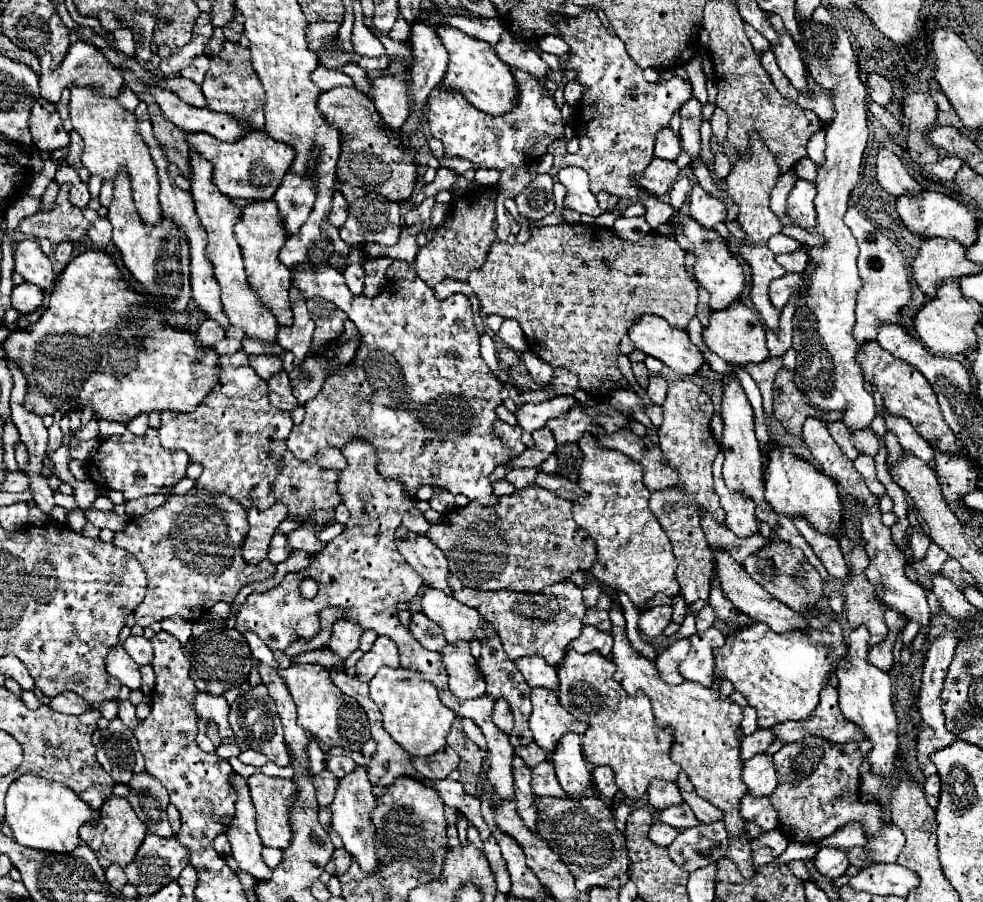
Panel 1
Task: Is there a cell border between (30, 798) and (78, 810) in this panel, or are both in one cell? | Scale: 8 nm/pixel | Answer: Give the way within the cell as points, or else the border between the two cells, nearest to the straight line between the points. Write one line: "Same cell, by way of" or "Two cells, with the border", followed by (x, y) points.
Same cell, by way of (29, 800)

